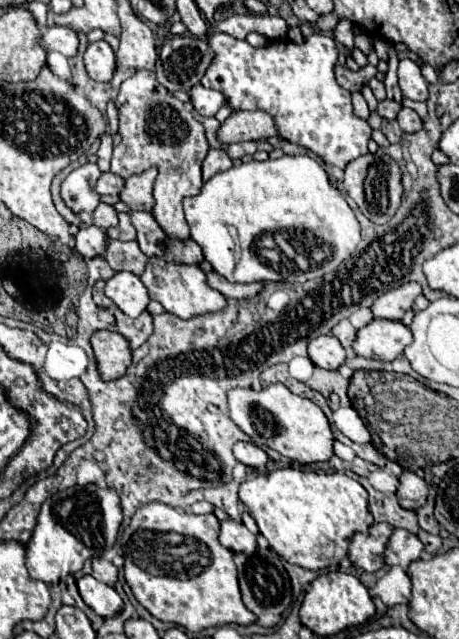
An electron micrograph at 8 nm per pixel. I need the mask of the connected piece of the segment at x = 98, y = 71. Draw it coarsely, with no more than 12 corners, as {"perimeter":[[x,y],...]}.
{"perimeter":[[105,40],[85,50],[85,70],[97,82],[109,82],[115,54]]}

